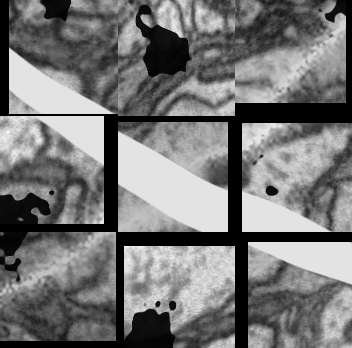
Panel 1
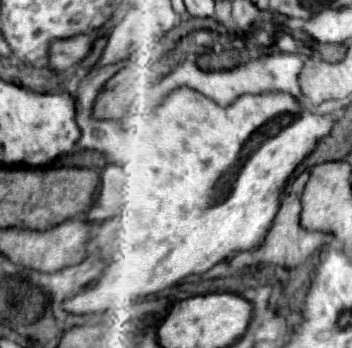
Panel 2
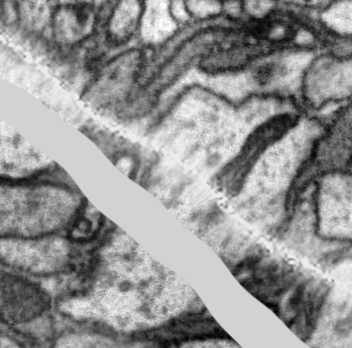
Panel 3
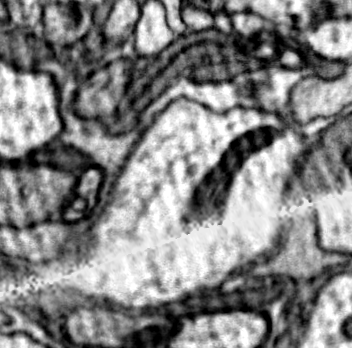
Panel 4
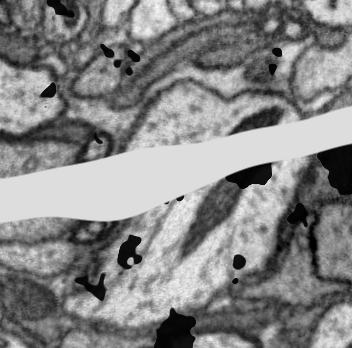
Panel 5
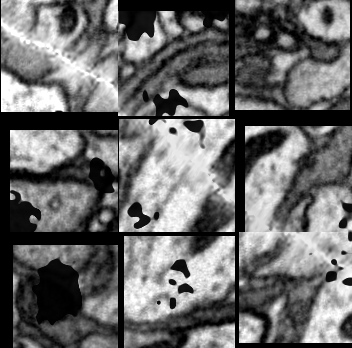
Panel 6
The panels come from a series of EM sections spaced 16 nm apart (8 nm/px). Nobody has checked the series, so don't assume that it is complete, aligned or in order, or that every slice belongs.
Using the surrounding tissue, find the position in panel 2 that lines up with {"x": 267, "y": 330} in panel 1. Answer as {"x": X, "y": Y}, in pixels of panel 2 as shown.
{"x": 242, "y": 304}

